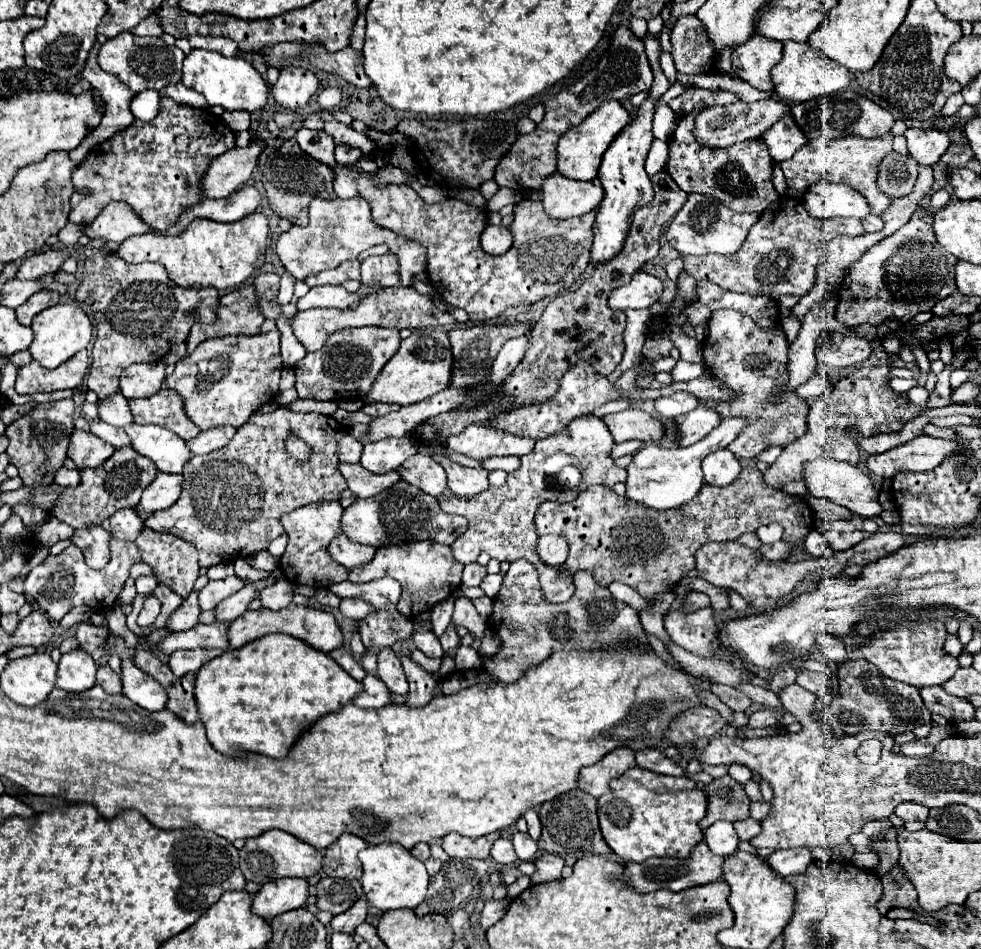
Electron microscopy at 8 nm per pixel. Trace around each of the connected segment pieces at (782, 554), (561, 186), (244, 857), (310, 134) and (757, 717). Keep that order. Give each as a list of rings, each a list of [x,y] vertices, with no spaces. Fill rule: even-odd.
[[[780,540],[780,542],[776,542],[776,544],[764,544],[764,546],[760,546],[758,550],[760,550],[762,556],[768,558],[768,560],[786,560],[786,556],[788,556],[788,546],[790,546],[790,544],[784,544],[784,542]]]
[[[554,172],[552,176],[548,176],[548,180],[544,180],[542,192],[544,192],[542,200],[544,210],[552,218],[582,216],[594,210],[604,196],[598,178],[594,182],[578,182],[560,176],[560,172]]]
[[[282,830],[262,832],[260,836],[246,840],[246,844],[240,848],[240,870],[246,876],[246,880],[252,880],[256,884],[266,884],[270,880],[286,876],[310,878],[320,868],[322,868],[322,852]]]
[[[300,128],[296,134],[296,140],[298,140],[300,148],[304,152],[308,152],[312,158],[320,160],[322,164],[328,164],[330,168],[336,168],[336,160],[334,160],[334,148],[336,146],[334,146],[332,136],[328,136],[326,132]]]
[[[758,710],[750,716],[748,726],[752,726],[752,728],[766,728],[766,726],[773,726],[778,722],[776,716],[780,718],[780,712],[776,712],[776,710]]]

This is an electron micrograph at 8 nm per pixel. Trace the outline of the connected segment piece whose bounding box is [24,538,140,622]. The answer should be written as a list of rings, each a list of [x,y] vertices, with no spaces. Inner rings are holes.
[[[112,538],[110,540],[110,562],[102,570],[92,570],[80,552],[78,546],[70,544],[62,554],[48,556],[40,566],[28,572],[24,578],[24,592],[32,596],[40,610],[50,616],[52,620],[62,620],[72,608],[76,606],[90,606],[92,610],[104,612],[114,606],[126,578],[130,576],[130,566],[140,560],[140,552],[134,542],[122,542]]]

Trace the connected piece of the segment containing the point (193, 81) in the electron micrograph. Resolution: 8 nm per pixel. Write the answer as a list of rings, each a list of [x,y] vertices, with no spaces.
[[[194,50],[184,60],[182,84],[204,94],[210,106],[224,106],[226,110],[246,110],[256,112],[262,110],[268,102],[268,84],[260,76],[260,72],[250,66],[242,56],[222,56],[220,52]]]

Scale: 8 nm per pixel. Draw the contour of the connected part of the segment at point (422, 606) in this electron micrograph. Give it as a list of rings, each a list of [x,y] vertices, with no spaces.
[[[422,540],[422,542],[412,542],[412,544],[378,548],[372,562],[364,564],[364,568],[350,570],[348,580],[362,584],[362,582],[370,582],[370,580],[382,578],[382,576],[390,576],[400,582],[402,596],[398,600],[398,610],[404,616],[414,618],[422,612],[432,610],[438,602],[452,596],[452,592],[460,586],[462,564],[452,556],[450,546],[444,546],[444,544],[438,544],[432,540]]]

